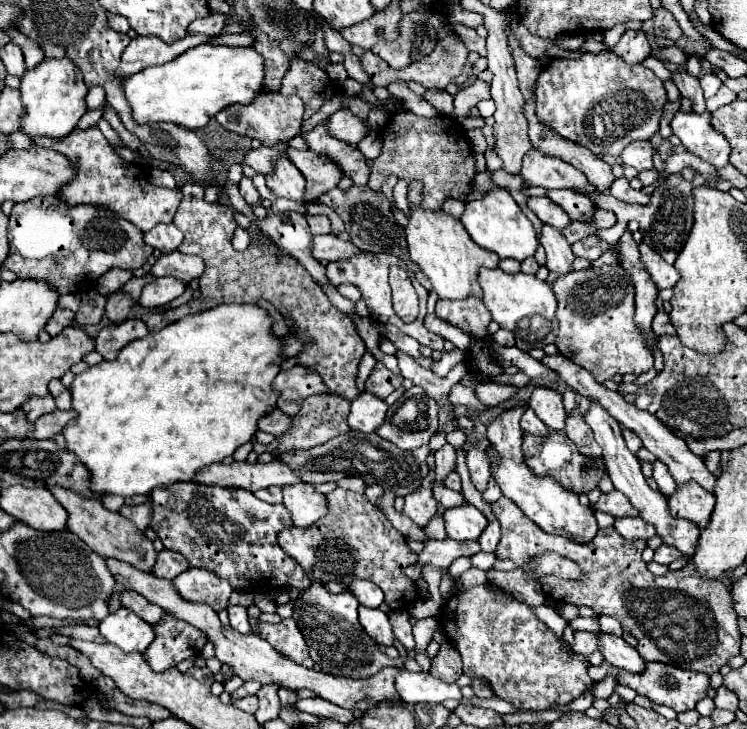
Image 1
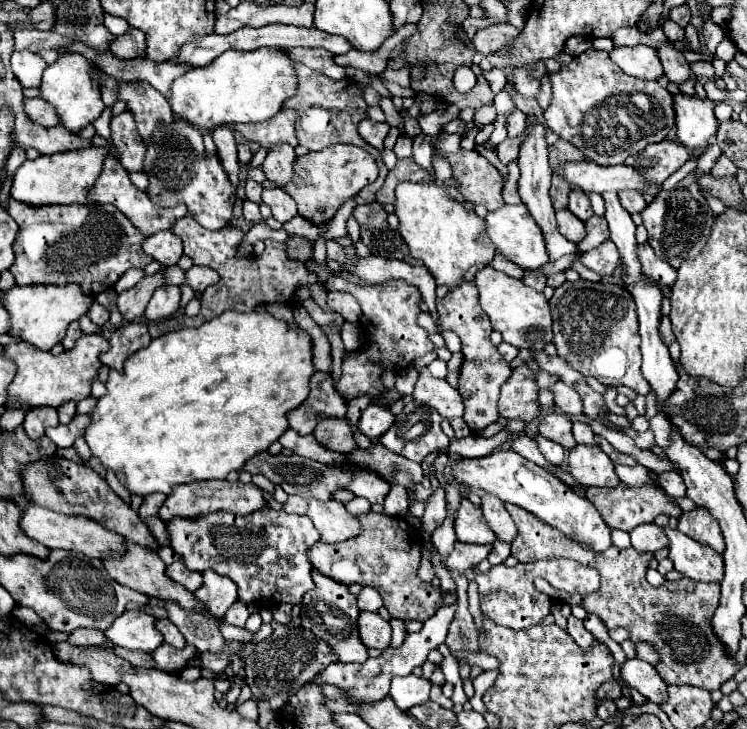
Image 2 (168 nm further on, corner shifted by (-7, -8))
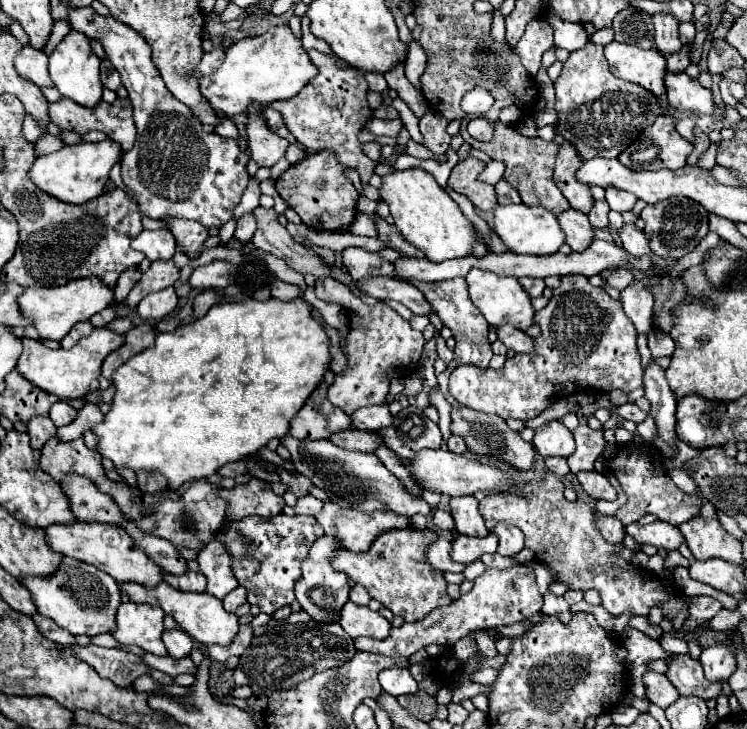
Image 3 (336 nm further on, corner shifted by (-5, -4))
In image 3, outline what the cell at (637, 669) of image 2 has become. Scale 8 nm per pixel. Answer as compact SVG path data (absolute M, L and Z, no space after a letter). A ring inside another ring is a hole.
M647 670L643 674L643 684L647 688L649 702L657 704L659 708L667 708L669 704L673 704L679 698L677 688L665 678L665 674L657 674L657 672Z

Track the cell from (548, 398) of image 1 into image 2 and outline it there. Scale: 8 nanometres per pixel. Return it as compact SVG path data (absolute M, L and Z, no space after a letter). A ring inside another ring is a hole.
M545 412L539 420L539 436L561 444L565 450L571 450L577 446L573 434L571 434L571 420L565 414L559 412Z

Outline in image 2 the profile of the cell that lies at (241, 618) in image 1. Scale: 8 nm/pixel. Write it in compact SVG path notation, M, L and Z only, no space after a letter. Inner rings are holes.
M239 600L235 604L231 604L229 610L227 610L227 614L223 616L225 622L229 622L233 626L239 626L239 628L245 628L247 618L249 618L249 608L243 602L239 602Z

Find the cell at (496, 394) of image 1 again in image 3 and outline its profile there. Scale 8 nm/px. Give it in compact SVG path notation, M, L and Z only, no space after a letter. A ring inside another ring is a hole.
M563 276L549 304L537 312L537 324L541 326L537 354L507 358L499 370L455 368L449 378L455 400L501 418L529 420L539 416L555 394L563 394L563 388L597 388L605 392L621 388L629 394L643 386L635 324L627 318L619 300L613 300L603 288L591 286L585 276Z

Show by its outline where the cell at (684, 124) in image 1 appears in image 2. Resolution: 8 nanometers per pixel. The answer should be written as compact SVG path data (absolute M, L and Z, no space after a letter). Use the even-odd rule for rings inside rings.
M677 92L673 96L675 108L675 124L677 124L677 140L689 150L709 146L709 136L717 132L717 120L713 108L717 102L701 100L695 96L687 96Z

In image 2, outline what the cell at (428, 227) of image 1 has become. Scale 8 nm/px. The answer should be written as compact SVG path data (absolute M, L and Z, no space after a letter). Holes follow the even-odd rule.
M401 182L395 188L395 214L399 218L399 234L409 246L415 260L421 260L429 272L435 276L437 284L447 284L451 288L459 286L467 268L473 264L489 264L495 254L495 246L483 238L485 220L473 210L467 210L461 202L447 194L445 188L429 184Z

